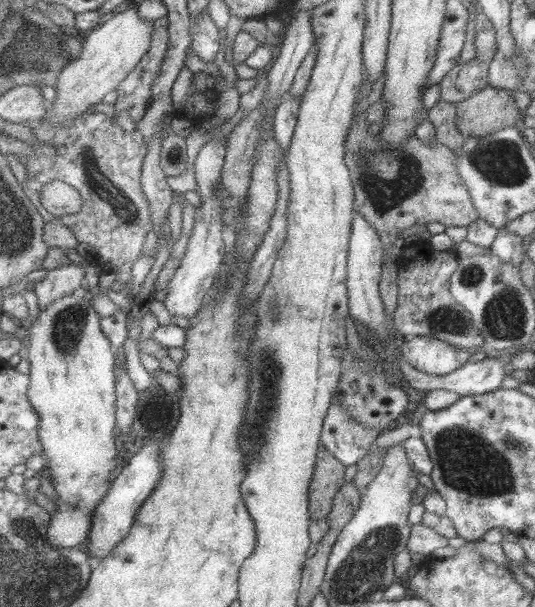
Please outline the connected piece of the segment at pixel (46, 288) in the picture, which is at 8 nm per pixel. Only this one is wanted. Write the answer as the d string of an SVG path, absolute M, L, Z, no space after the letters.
M73 261L69 265L50 271L35 288L39 297L39 308L48 310L56 301L72 296L78 287L86 286L84 277L86 277L84 266L76 265Z

